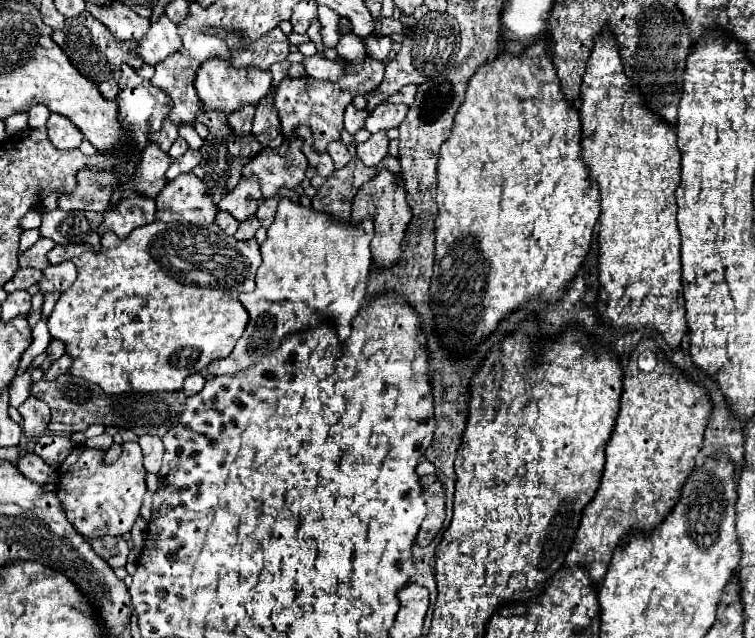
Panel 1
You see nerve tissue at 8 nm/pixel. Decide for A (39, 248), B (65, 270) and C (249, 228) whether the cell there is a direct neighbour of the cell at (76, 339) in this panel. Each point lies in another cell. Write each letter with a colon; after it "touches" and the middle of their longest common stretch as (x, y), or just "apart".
A: touches (47, 252)
B: touches (74, 266)
C: touches (242, 240)

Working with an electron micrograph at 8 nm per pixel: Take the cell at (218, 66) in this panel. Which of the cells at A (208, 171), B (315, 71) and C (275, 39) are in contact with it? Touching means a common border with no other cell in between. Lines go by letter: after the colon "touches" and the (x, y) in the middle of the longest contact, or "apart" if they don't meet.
A: touches (216, 111)
B: apart
C: touches (246, 70)

